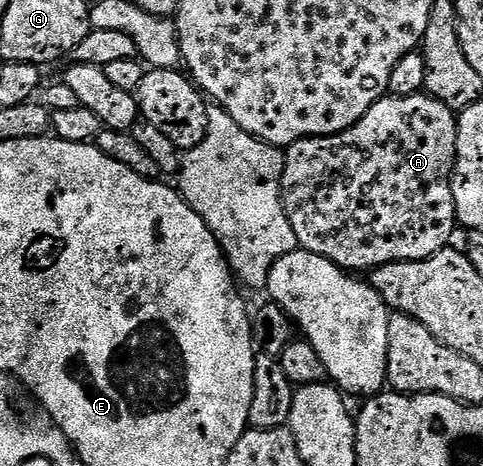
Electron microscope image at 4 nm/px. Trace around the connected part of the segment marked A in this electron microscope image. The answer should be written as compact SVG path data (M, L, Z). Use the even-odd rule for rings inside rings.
M420 92L411 97L387 95L343 133L334 133L330 137L306 137L303 141L289 146L284 153L286 162L282 172L282 209L288 215L288 223L292 223L292 231L296 231L298 248L320 255L347 271L358 271L354 269L373 271L379 269L381 265L397 261L423 261L447 248L451 244L450 236L453 235L454 229L456 230L454 196L450 179L454 175L454 164L458 158L457 142L458 118L455 110L444 107L444 103L440 103L435 97Z

